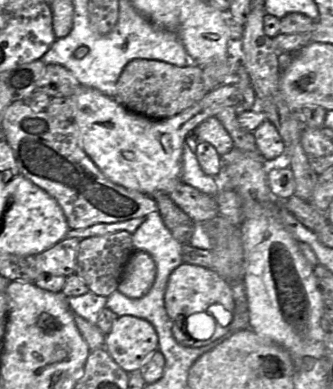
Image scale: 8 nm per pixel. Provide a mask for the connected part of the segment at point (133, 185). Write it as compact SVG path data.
M235 83L223 84L208 92L189 108L165 119L151 119L134 113L113 97L91 87L79 86L77 91L69 98L71 99L73 122L78 129L80 145L101 172L115 184L147 195L153 195L154 193L170 194L182 182L182 155L187 136L205 119L216 117L222 109L237 105L240 102L240 92Z

